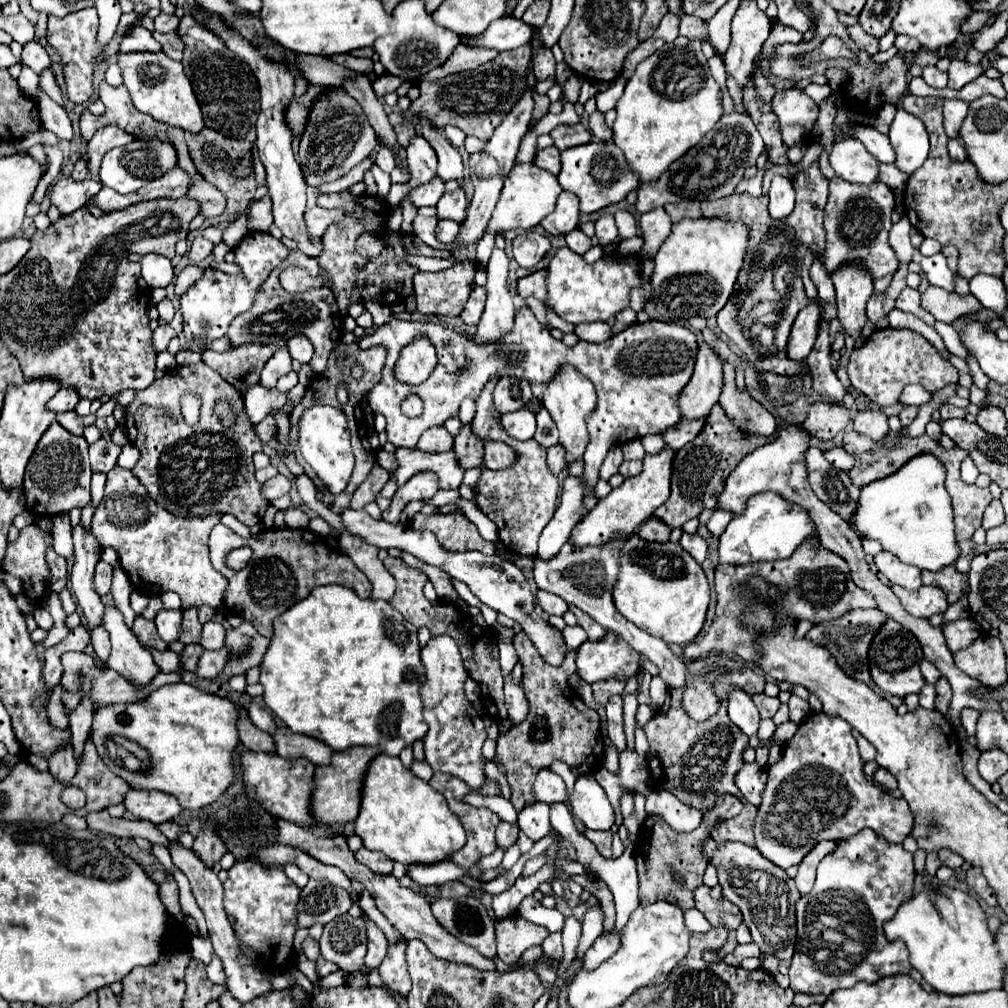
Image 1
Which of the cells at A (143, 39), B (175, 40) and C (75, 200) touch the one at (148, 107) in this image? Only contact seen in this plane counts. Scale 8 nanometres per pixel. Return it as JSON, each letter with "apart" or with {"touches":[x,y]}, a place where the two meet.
{"A":{"touches":[141,51]},"B":{"touches":[170,57]},"C":"apart"}

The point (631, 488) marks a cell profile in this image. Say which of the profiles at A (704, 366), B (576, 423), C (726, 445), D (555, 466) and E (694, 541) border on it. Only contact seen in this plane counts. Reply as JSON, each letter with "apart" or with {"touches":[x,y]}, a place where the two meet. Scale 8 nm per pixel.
{"A":"apart","B":"apart","C":{"touches":[670,484]},"D":"apart","E":"apart"}

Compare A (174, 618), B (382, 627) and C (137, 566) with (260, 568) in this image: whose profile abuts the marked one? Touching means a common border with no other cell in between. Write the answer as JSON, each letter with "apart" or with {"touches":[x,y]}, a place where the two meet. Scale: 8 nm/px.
{"A":"apart","B":{"touches":[309,595]},"C":{"touches":[222,575]}}

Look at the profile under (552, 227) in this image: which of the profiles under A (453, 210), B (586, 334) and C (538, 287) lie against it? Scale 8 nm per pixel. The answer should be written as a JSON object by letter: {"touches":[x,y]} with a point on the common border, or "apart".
{"A":"apart","B":"apart","C":"apart"}

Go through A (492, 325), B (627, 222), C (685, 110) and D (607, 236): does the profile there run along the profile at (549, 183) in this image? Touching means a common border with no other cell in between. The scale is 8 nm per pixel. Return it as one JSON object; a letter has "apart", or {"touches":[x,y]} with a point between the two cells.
{"A":{"touches":[489,257]},"B":"apart","C":"apart","D":"apart"}

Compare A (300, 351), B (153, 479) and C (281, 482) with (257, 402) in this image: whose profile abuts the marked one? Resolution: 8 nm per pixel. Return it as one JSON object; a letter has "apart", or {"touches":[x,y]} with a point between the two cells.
{"A":"apart","B":{"touches":[246,412]},"C":"apart"}

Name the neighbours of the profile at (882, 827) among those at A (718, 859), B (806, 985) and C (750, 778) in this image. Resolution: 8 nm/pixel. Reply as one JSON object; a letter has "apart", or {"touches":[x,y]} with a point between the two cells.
{"A":{"touches":[768,859]},"B":{"touches":[875,832]},"C":{"touches":[765,787]}}

